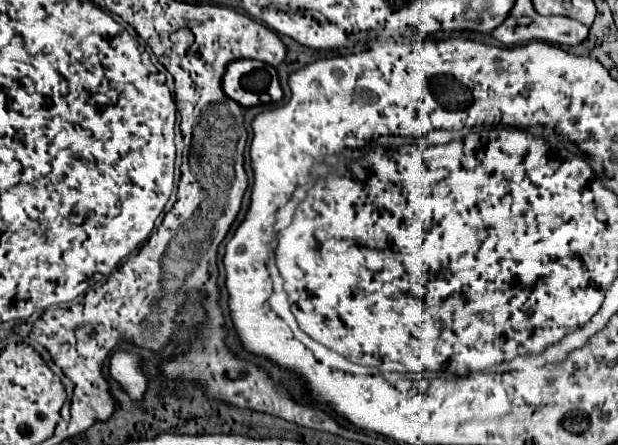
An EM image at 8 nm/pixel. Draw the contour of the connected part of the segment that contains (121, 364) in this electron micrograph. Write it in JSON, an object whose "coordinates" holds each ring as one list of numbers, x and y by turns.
{"coordinates":[[113,352,109,364,111,378,115,378,125,392,133,400,141,400,143,392,147,390,147,378,139,370,139,358,129,352]]}

